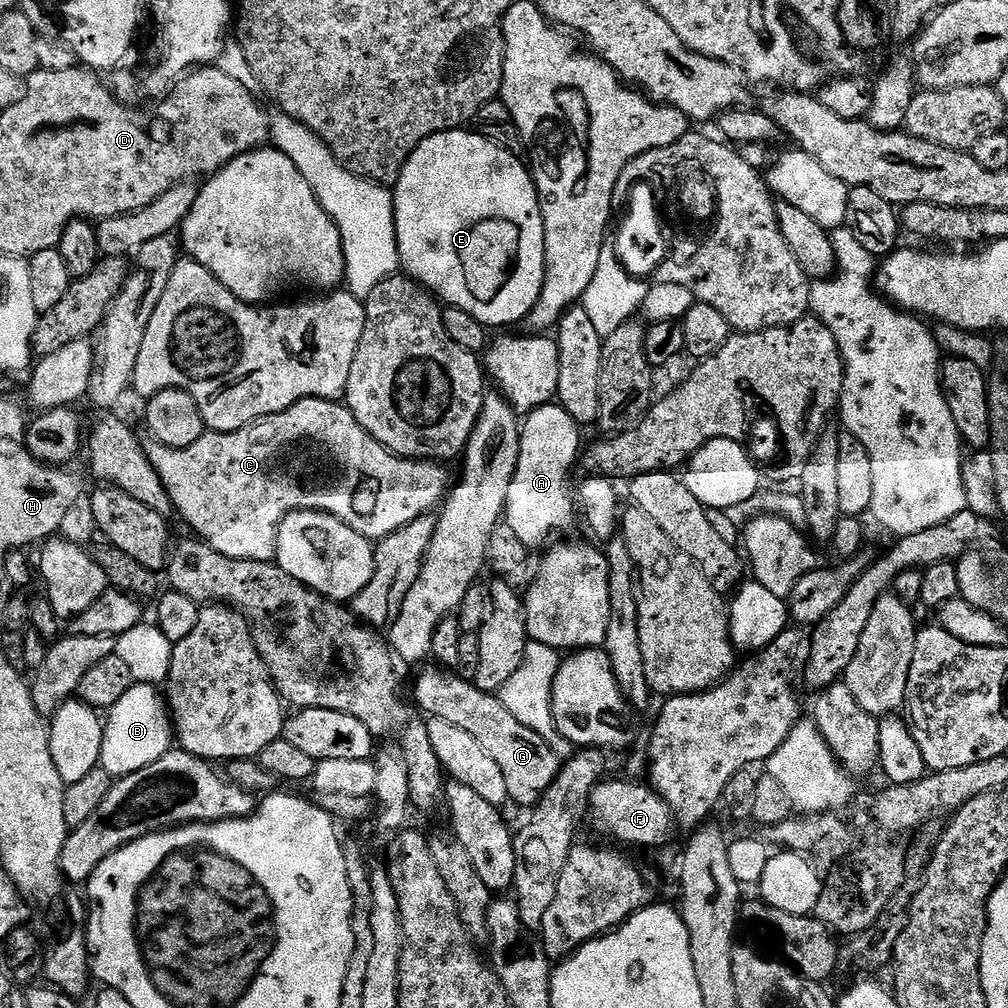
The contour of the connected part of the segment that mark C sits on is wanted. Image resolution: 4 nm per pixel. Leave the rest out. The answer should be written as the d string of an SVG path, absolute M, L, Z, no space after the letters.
M299 400L294 406L290 406L273 416L266 416L262 420L257 420L255 424L248 424L237 432L205 431L204 436L198 438L198 442L194 442L194 446L171 448L165 444L148 442L145 443L144 449L154 466L154 470L158 470L158 478L162 478L162 486L166 486L166 490L170 494L175 515L177 517L180 515L197 532L193 533L203 543L209 544L214 550L218 550L218 554L226 554L226 558L238 558L239 560L271 561L276 555L276 539L280 524L292 512L301 510L305 512L329 512L334 518L346 522L346 526L358 530L358 534L362 534L367 540L379 542L385 536L394 534L402 526L414 522L419 516L427 516L433 510L439 509L450 491L450 479L448 480L448 472L444 469L447 467L443 463L433 462L428 458L401 458L392 452L387 452L378 441L370 438L370 434L366 434L366 430L362 430L362 426L358 426L352 411L343 403L335 400Z

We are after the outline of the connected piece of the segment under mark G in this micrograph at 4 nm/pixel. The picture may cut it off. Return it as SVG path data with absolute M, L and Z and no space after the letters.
M431 667L416 680L415 707L425 717L442 718L442 722L450 722L471 734L482 745L482 750L498 762L502 778L506 778L509 797L520 804L535 805L560 772L560 757L546 746L543 738L530 730L530 726L522 726L522 722L506 710L499 695L478 690L475 683L463 680L443 667Z

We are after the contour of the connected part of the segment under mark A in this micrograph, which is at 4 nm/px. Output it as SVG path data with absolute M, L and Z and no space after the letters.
M553 402L527 413L519 440L519 460L510 493L507 494L504 522L515 531L529 550L540 547L552 534L570 529L576 519L570 470L579 459L581 427L564 407Z

